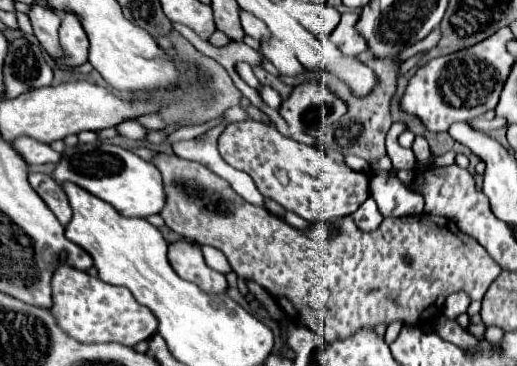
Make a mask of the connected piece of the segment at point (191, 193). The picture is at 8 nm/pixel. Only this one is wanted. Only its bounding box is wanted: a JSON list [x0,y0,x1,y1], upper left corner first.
[153,153,501,341]

